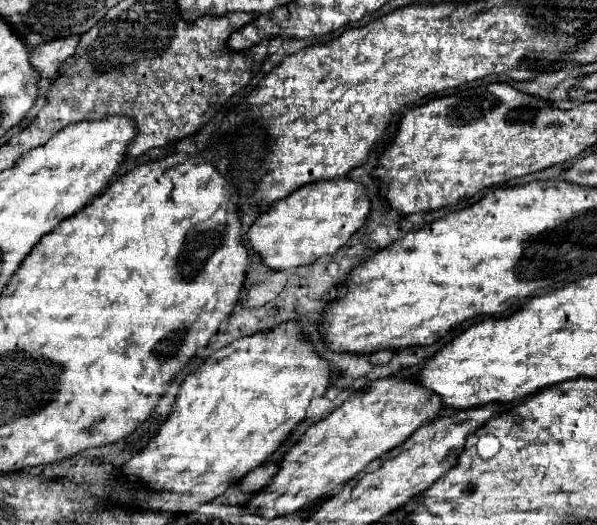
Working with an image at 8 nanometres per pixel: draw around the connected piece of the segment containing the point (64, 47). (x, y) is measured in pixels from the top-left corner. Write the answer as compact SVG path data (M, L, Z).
M70 35L62 39L52 39L52 41L46 41L34 47L32 49L32 67L38 67L38 71L42 71L42 77L58 79L60 65L76 53L78 41L80 41L78 35Z

